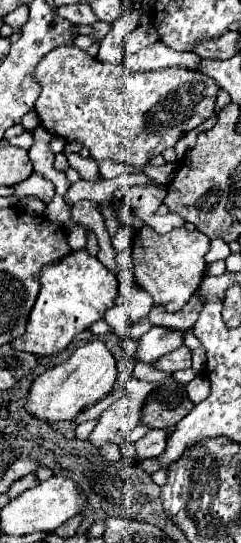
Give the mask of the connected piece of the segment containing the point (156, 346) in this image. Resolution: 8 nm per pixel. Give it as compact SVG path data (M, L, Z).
M153 326L143 338L141 344L137 346L135 358L137 360L145 360L145 362L155 362L161 356L177 350L179 346L183 346L183 338L187 332L179 332L179 330L165 330L163 326Z

